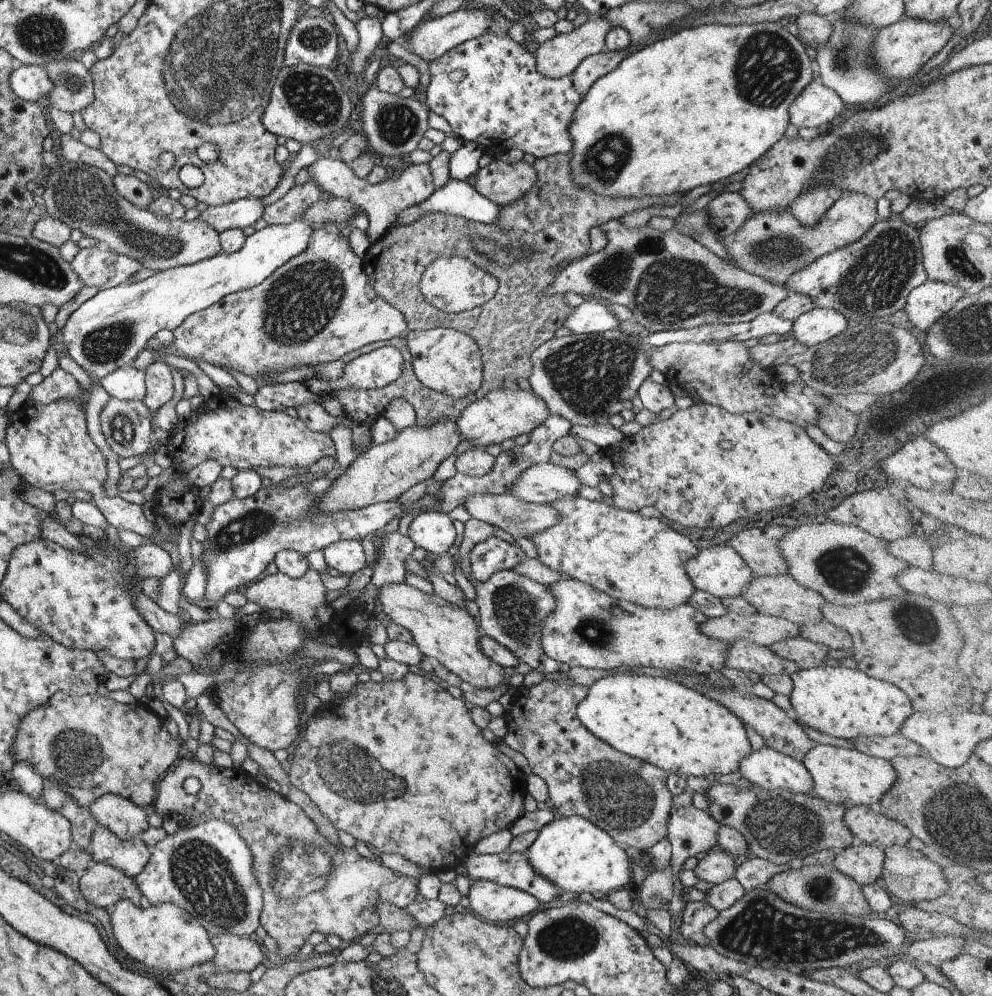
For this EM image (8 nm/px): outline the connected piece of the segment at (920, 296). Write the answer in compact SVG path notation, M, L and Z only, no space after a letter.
M926 281L912 290L903 309L913 326L926 332L964 295L964 290L956 285L940 281Z

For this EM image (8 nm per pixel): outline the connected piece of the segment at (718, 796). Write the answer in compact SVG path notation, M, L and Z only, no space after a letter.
M714 783L709 786L704 796L707 798L709 808L707 811L720 825L729 826L738 830L747 838L751 856L760 857L775 865L788 867L788 862L794 858L806 858L816 851L832 849L840 852L855 844L856 838L845 823L847 810L844 804L833 805L822 798L811 797L802 793L791 793L787 790L776 789L767 791L758 786L736 787L731 784Z

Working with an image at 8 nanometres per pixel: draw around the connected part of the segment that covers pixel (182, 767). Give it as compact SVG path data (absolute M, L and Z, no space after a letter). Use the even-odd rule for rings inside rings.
M185 754L180 759L180 764L161 778L157 794L154 802L155 813L163 818L172 815L178 817L184 824L224 819L238 828L240 836L247 841L248 848L252 848L254 874L264 892L260 925L278 942L278 950L273 954L276 961L299 952L315 931L327 936L337 935L344 945L357 942L367 933L379 928L376 902L386 900L393 906L407 909L419 895L419 882L416 882L416 877L390 871L374 860L363 858L354 847L336 850L336 847L318 832L314 821L297 804L263 786L241 768L225 769L216 765L210 766L198 761L194 756ZM188 777L197 778L201 782L197 793L189 793L183 787Z

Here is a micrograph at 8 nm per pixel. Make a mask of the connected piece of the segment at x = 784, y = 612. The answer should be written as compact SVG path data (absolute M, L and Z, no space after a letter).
M790 574L756 576L742 596L763 615L786 619L799 625L816 624L824 620L821 608L826 602L825 598L819 592L798 584Z

